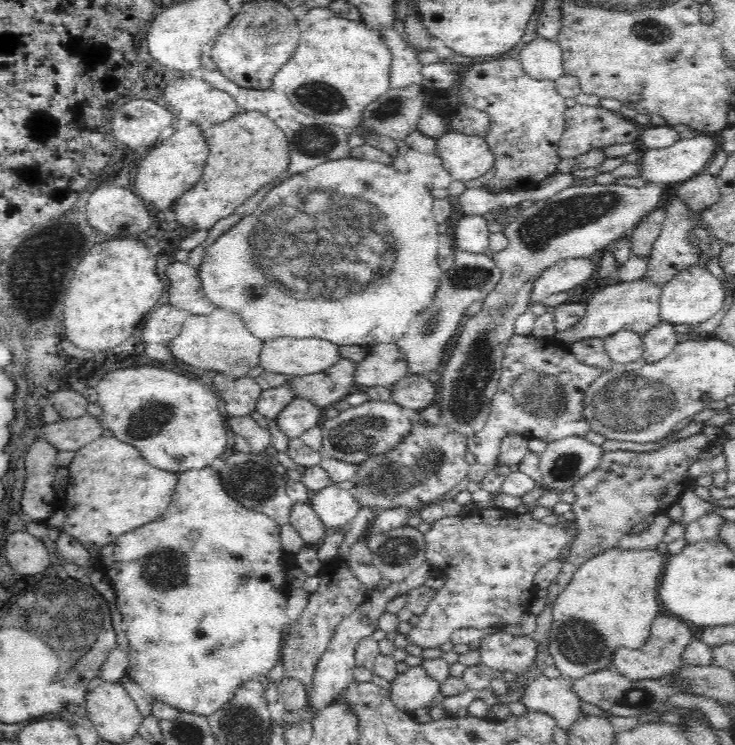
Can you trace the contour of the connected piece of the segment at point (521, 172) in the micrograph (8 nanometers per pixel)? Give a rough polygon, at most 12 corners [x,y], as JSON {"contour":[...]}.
{"contour":[[513,58],[455,84],[489,114],[493,167],[466,188],[537,186],[565,131],[554,80]]}

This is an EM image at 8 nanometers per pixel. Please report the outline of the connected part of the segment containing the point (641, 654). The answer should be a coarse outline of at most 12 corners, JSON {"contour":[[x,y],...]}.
{"contour":[[662,613],[640,648],[614,652],[612,669],[628,680],[660,679],[686,666],[696,635]]}

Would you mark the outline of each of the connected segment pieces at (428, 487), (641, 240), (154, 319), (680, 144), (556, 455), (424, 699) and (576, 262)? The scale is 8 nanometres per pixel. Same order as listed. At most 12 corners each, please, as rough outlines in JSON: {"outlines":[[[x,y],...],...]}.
{"outlines":[[[412,416],[357,465],[360,509],[430,509],[468,476],[467,437]],[[666,205],[654,208],[628,233],[630,256],[649,256]],[[170,303],[154,308],[144,342],[168,344],[178,336],[188,311]],[[705,135],[642,150],[639,176],[654,185],[691,180],[713,157]],[[580,436],[538,454],[540,486],[557,492],[600,465],[601,446]],[[420,665],[398,673],[389,689],[400,710],[416,714],[440,683]],[[598,254],[560,260],[534,282],[530,304],[595,276]]]}

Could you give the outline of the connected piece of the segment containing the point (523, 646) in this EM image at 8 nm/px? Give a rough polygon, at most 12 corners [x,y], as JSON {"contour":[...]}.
{"contour":[[489,631],[481,663],[525,673],[535,664],[532,636]]}

